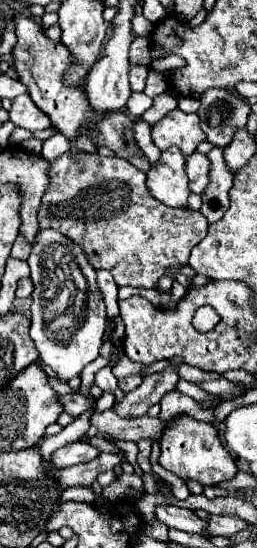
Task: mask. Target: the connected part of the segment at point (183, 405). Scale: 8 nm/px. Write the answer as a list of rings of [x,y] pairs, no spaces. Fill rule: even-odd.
[[[171,391],[171,395],[165,393],[163,399],[161,399],[159,419],[167,421],[167,419],[171,419],[173,415],[179,415],[179,413],[187,413],[197,421],[207,421],[207,423],[215,421],[215,409],[213,407],[203,409],[199,401],[187,397],[187,395],[179,393],[179,391]]]

